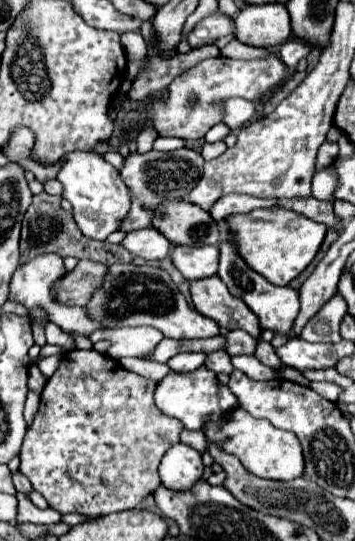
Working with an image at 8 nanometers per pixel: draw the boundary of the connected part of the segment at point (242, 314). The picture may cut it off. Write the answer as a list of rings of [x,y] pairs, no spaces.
[[[217,275],[193,281],[191,297],[195,309],[201,315],[217,321],[219,327],[243,329],[251,337],[259,339],[261,327],[257,327],[257,315],[253,315],[253,311],[249,311],[241,299],[229,295],[229,291],[225,291],[225,283],[221,283]]]

